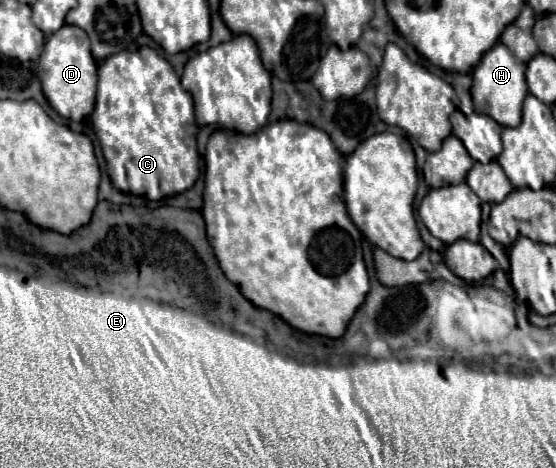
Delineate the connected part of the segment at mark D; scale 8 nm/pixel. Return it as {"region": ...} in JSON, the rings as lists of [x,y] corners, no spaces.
{"region":[[[62,26],[62,30],[54,32],[46,38],[44,52],[40,54],[38,78],[48,98],[50,106],[68,120],[82,120],[94,110],[96,96],[96,60],[90,54],[90,38],[86,38],[84,30],[76,26]]]}

